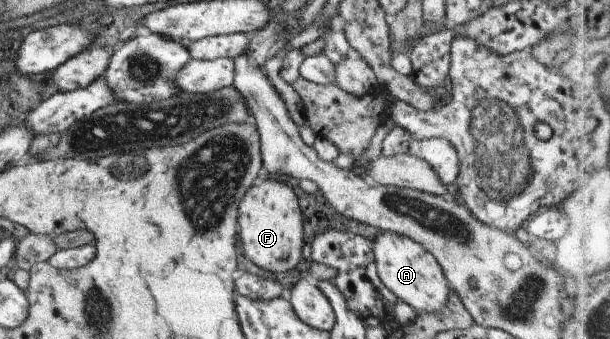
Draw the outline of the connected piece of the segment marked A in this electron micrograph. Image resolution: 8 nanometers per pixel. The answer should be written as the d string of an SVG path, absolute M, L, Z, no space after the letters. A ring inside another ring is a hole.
M383 231L373 241L375 245L372 251L379 279L398 301L413 307L417 314L439 313L447 305L450 295L447 279L437 259L420 243L390 231Z

